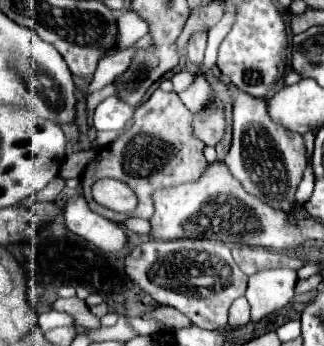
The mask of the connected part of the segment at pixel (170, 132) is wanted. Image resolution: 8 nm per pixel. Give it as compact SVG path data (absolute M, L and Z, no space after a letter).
M155 90L147 102L143 102L135 110L135 126L125 132L121 138L117 138L113 144L103 148L95 162L87 166L83 172L81 184L83 184L83 196L89 204L89 208L113 222L123 222L123 214L113 212L99 202L93 200L91 188L97 180L103 178L115 178L125 182L139 198L137 208L131 212L131 216L139 216L149 220L153 214L153 202L151 194L159 188L169 188L183 182L197 180L207 166L207 160L203 156L203 142L193 136L191 132L191 112L185 108L185 104L179 100L175 92L163 92Z

